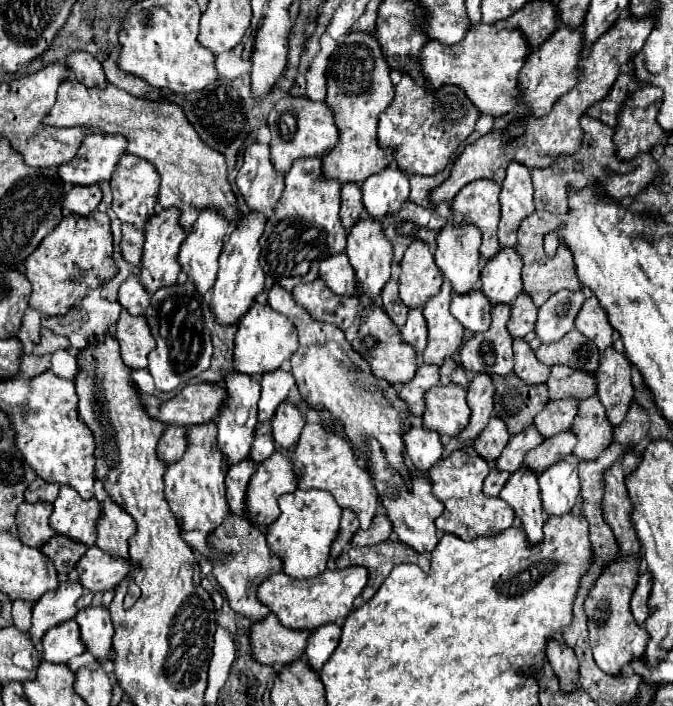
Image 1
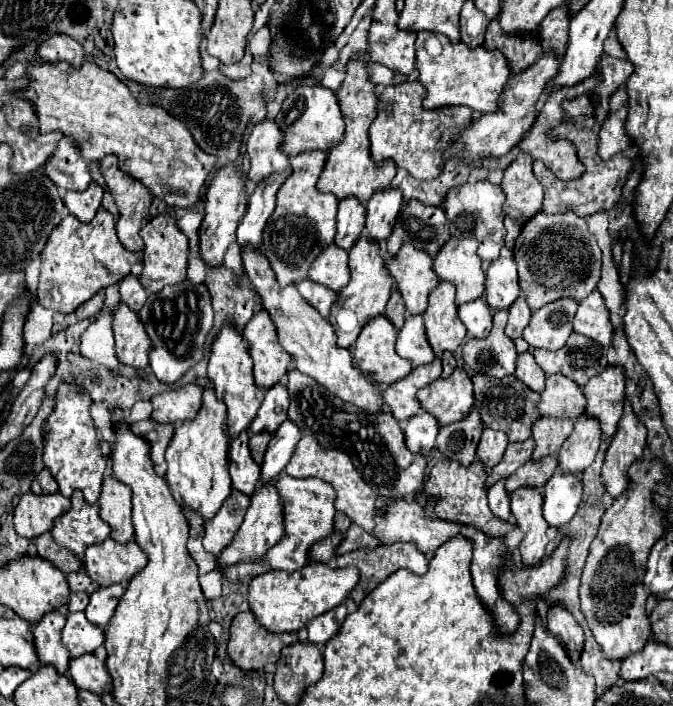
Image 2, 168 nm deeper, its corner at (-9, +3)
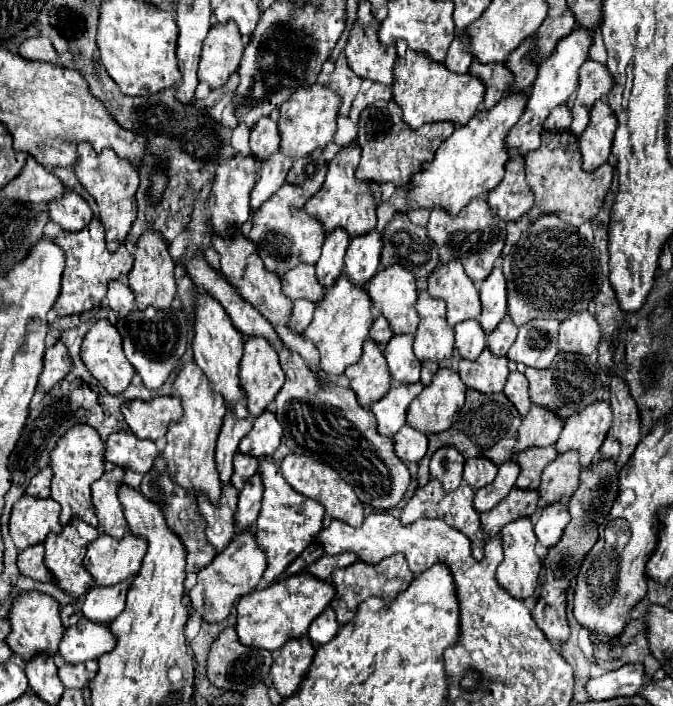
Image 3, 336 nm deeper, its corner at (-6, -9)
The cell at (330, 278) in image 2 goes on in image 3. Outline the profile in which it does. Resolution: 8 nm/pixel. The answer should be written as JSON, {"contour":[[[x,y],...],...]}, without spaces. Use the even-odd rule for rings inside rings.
{"contour":[[[299,264],[297,268],[285,272],[281,276],[281,284],[283,284],[285,296],[289,296],[291,300],[307,298],[311,302],[319,302],[325,292],[325,288],[321,288],[321,284],[317,284],[315,268],[309,264]]]}

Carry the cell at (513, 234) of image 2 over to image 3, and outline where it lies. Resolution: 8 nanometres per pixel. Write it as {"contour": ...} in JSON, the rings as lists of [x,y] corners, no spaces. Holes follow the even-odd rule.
{"contour":[[[541,132],[541,146],[537,152],[525,156],[525,176],[535,194],[535,206],[515,222],[507,222],[505,252],[519,240],[519,234],[533,224],[533,220],[545,214],[557,214],[561,220],[573,226],[581,226],[591,220],[605,198],[605,192],[613,180],[613,166],[601,164],[597,170],[585,172],[581,168],[581,156],[577,148],[577,136],[573,132]]]}

